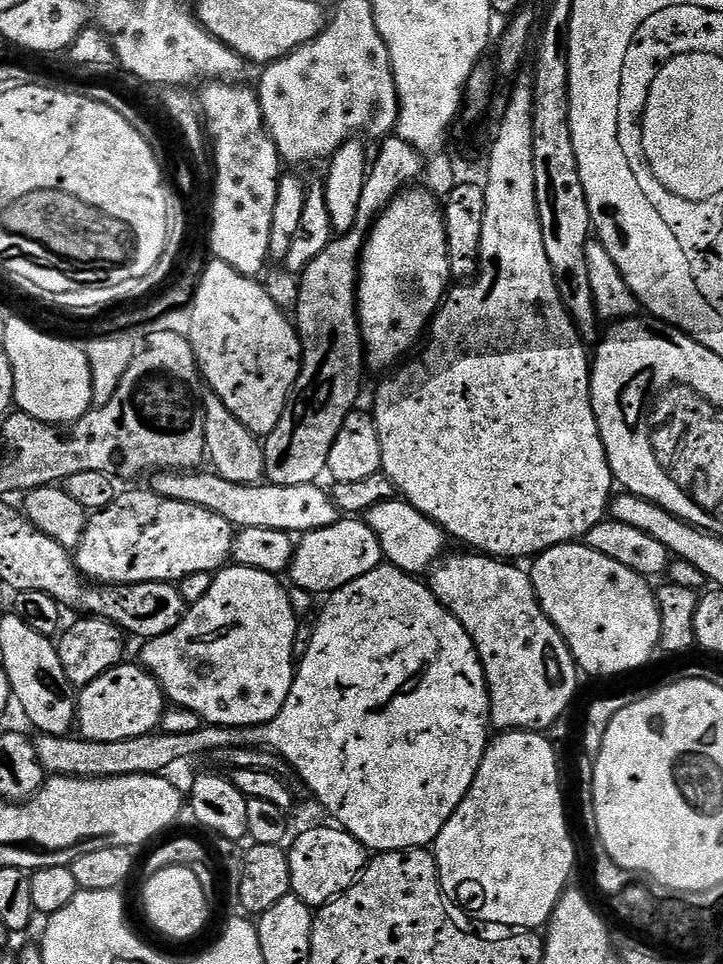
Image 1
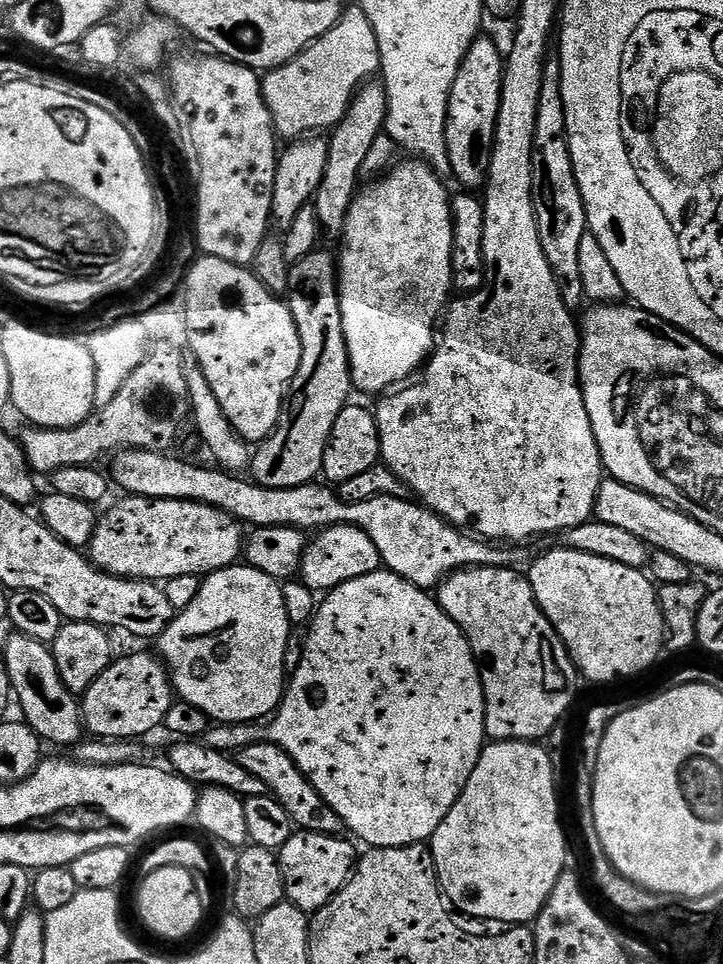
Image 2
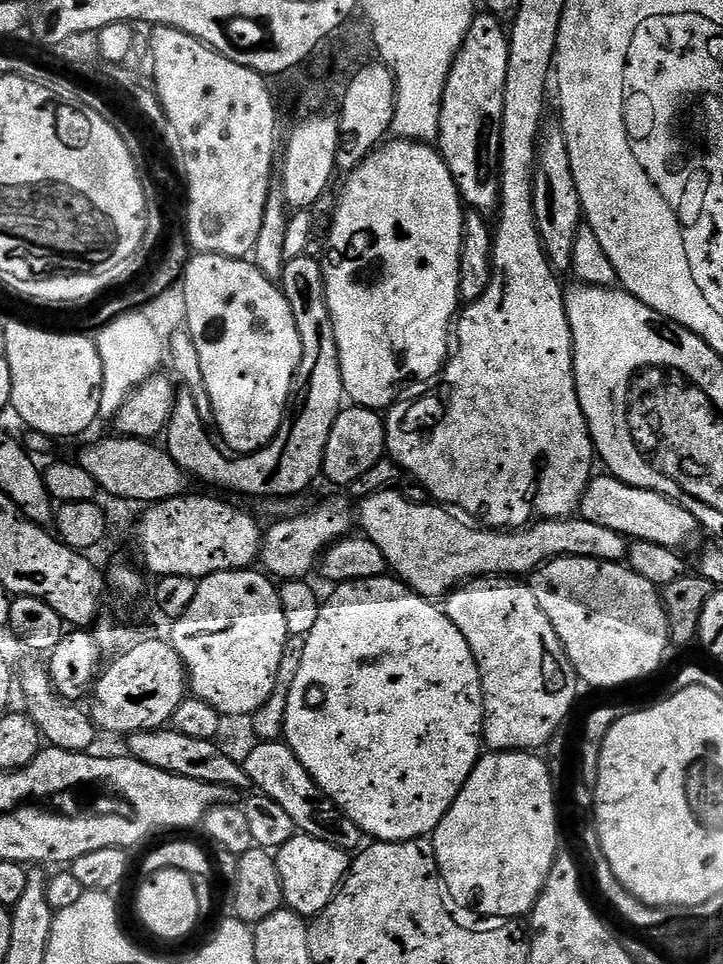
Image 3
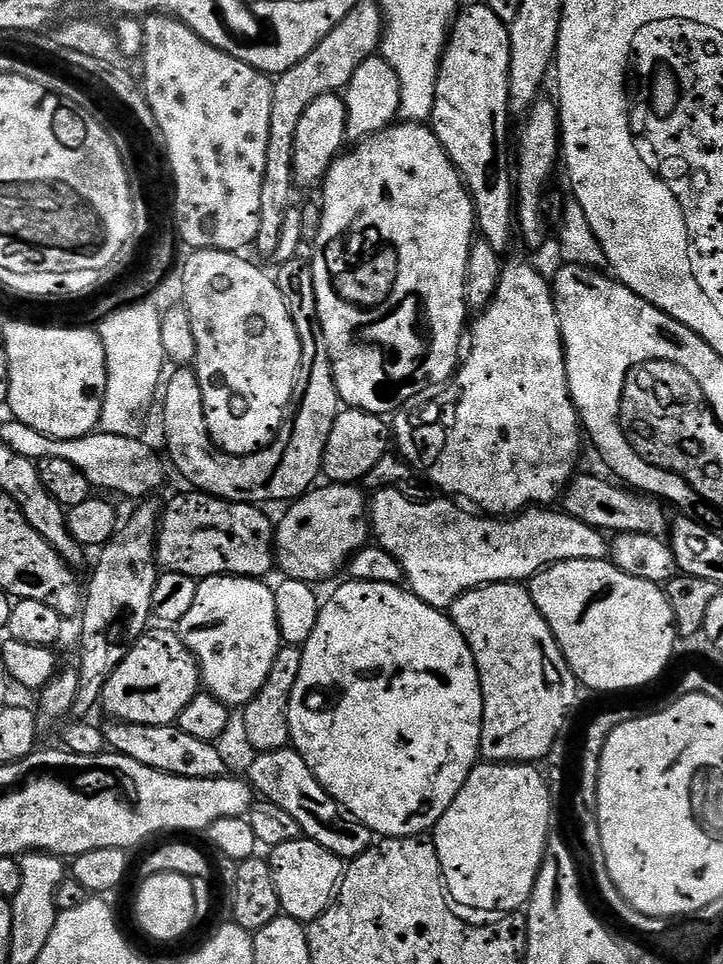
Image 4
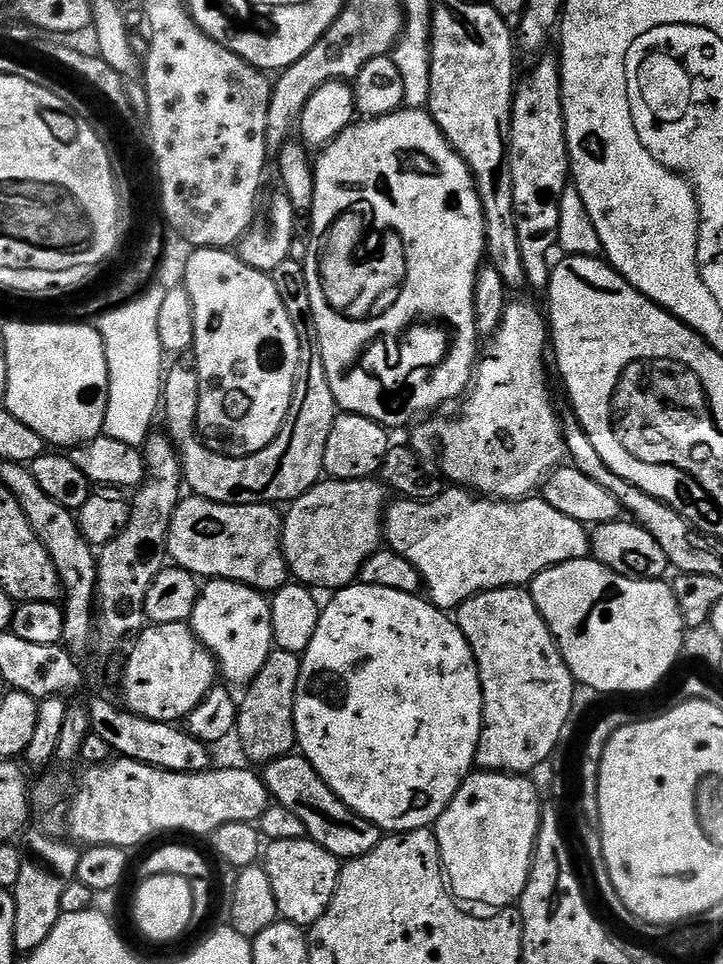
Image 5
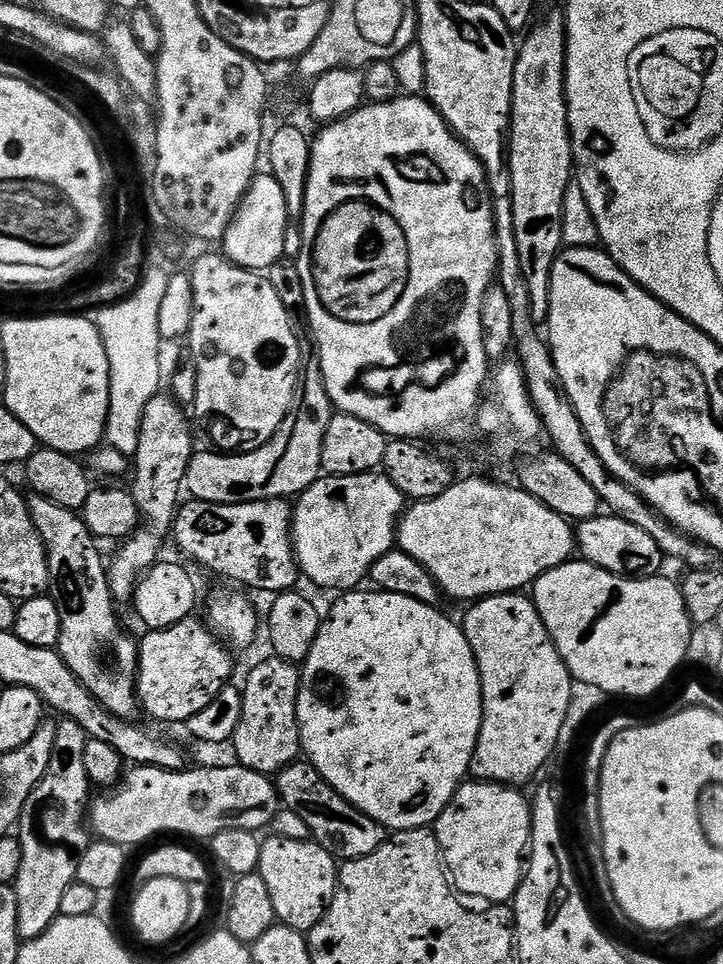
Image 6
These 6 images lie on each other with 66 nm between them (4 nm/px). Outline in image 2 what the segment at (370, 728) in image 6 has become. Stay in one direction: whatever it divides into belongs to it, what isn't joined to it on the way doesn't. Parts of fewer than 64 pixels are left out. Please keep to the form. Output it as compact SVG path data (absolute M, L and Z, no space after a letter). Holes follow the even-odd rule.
M379 570L374 573L366 574L364 577L354 578L352 581L348 581L345 584L337 586L337 588L334 588L332 591L329 591L327 595L319 601L316 614L313 616L312 623L308 628L308 641L304 643L304 657L300 665L296 667L296 671L291 673L290 679L287 681L284 698L280 702L278 711L271 717L270 723L272 723L272 725L268 728L268 736L264 736L263 730L260 729L261 725L256 722L249 725L238 724L235 726L231 724L222 724L209 727L208 731L205 732L202 737L202 742L214 750L227 752L229 754L235 753L237 750L246 747L247 744L263 744L265 740L267 740L267 743L277 744L283 752L288 753L288 757L298 766L298 770L302 770L302 774L311 782L314 786L314 790L318 790L318 794L322 794L322 798L335 810L338 814L338 818L342 818L345 829L347 829L349 833L353 832L351 835L355 837L357 841L365 840L368 846L372 848L401 848L402 846L424 844L425 842L431 841L433 834L438 830L438 826L442 826L442 818L446 818L446 814L450 814L454 802L458 802L458 798L462 794L466 782L470 782L470 774L474 774L474 766L478 766L478 758L484 749L486 737L484 735L484 687L482 686L482 678L480 677L480 665L477 664L476 656L472 653L470 642L462 634L460 627L440 609L439 603L437 603L433 597L431 600L428 596L431 595L429 595L425 589L414 586L406 578L402 578L398 574L394 574L387 570Z

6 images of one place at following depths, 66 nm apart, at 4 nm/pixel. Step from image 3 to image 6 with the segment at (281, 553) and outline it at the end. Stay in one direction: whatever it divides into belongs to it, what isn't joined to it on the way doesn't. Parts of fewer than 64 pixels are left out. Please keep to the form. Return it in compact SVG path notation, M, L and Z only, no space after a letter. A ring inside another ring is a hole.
M379 471L350 474L349 476L321 475L305 492L301 492L292 514L292 548L296 551L299 571L320 588L356 590L369 579L369 572L383 555L398 544L398 525L406 511L406 498Z

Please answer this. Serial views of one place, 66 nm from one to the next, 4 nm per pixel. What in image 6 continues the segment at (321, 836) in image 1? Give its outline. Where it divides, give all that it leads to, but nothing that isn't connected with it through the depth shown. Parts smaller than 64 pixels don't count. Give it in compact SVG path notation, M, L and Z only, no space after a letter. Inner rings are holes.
M275 834L262 843L262 858L258 869L262 882L270 890L274 914L285 928L307 934L322 919L338 887L338 861L321 844L312 840L282 838Z

